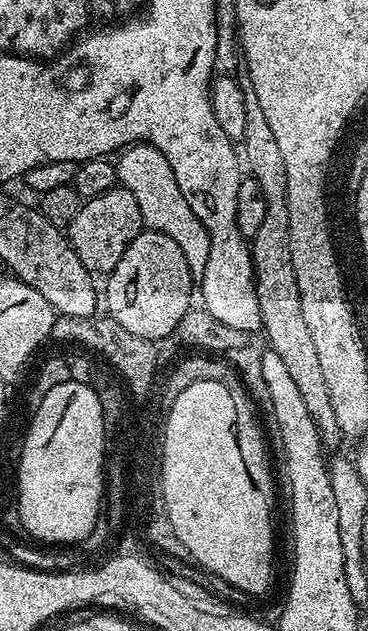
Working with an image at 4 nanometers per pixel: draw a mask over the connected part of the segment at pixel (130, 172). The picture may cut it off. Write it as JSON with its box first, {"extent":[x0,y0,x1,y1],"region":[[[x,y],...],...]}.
{"extent":[115,143,210,280],"region":[[[135,143],[127,147],[115,161],[116,178],[123,189],[130,191],[138,203],[140,218],[147,229],[170,236],[182,249],[193,279],[200,280],[205,272],[210,254],[210,238],[205,225],[194,215],[193,209],[182,196],[182,190],[174,178],[170,162],[148,143]]]}

